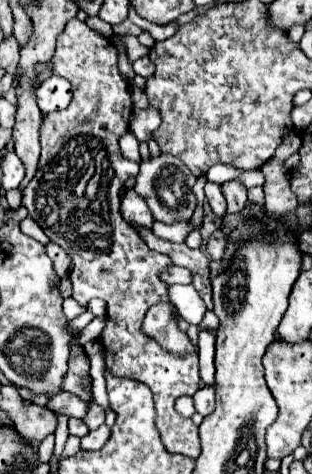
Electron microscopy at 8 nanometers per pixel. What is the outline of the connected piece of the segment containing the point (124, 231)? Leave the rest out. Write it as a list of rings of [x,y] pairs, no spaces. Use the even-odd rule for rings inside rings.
[[[73,18],[59,34],[55,56],[47,64],[53,64],[53,74],[71,82],[73,100],[65,110],[43,116],[39,128],[41,158],[35,178],[23,192],[23,204],[49,240],[71,256],[71,296],[81,306],[91,298],[103,298],[107,302],[107,326],[99,340],[105,348],[105,364],[111,374],[149,386],[157,416],[155,428],[161,434],[165,450],[197,458],[197,452],[201,452],[197,426],[191,418],[177,414],[175,400],[199,390],[198,354],[179,356],[167,352],[141,332],[149,306],[169,302],[167,284],[159,280],[159,272],[171,260],[147,248],[121,216],[123,182],[129,176],[137,176],[139,164],[127,160],[119,150],[119,138],[129,128],[133,104],[129,84],[117,68],[117,48],[111,40],[97,36],[85,22]]]

